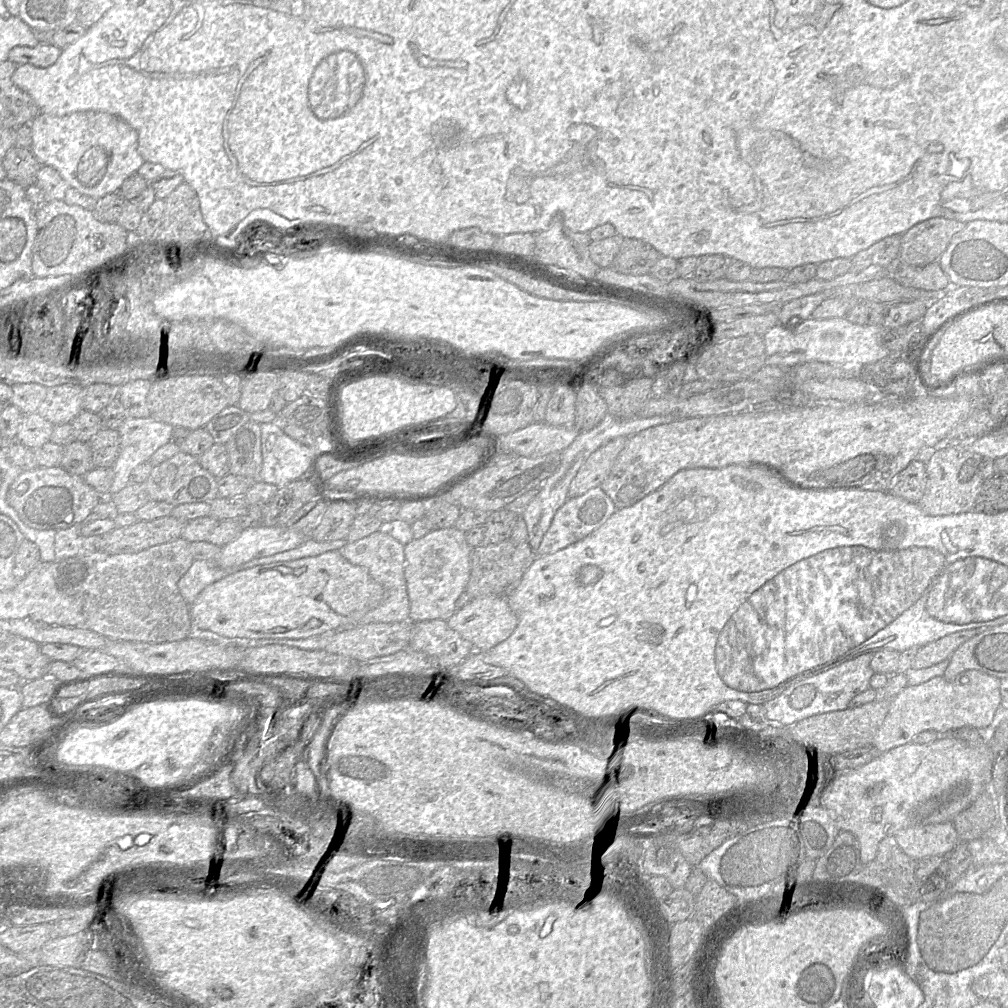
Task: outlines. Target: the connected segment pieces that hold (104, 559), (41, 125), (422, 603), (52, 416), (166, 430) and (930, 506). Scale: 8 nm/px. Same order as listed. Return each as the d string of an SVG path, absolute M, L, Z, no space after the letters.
M181 537L137 553L107 554L94 551L58 562L58 587L69 595L82 596L85 627L109 640L156 644L179 641L193 634L189 604L177 586L193 561L191 543Z
M80 111L62 117L39 113L29 125L32 132L30 150L40 164L53 167L69 187L95 199L117 193L124 180L136 174L144 163L138 152L137 131L122 119L106 112Z
M456 527L433 529L404 545L404 575L409 599L409 621L448 620L455 612L455 602L466 589L471 569L471 549L465 532Z
M62 384L47 388L37 413L54 426L71 423L83 410L84 388Z
M126 417L117 431L120 453L112 466L114 479L108 491L112 496L126 487L132 470L172 439L174 427L168 423L147 418Z
M963 447L937 450L925 463L926 489L917 503L930 516L960 514L972 510L984 479L980 472L981 455Z

